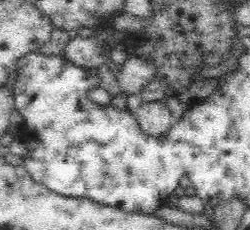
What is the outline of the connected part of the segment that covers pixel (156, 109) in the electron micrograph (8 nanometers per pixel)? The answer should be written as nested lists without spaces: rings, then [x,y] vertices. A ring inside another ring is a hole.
[[[164,101],[142,102],[132,111],[142,131],[152,136],[162,136],[173,125],[175,119]]]

